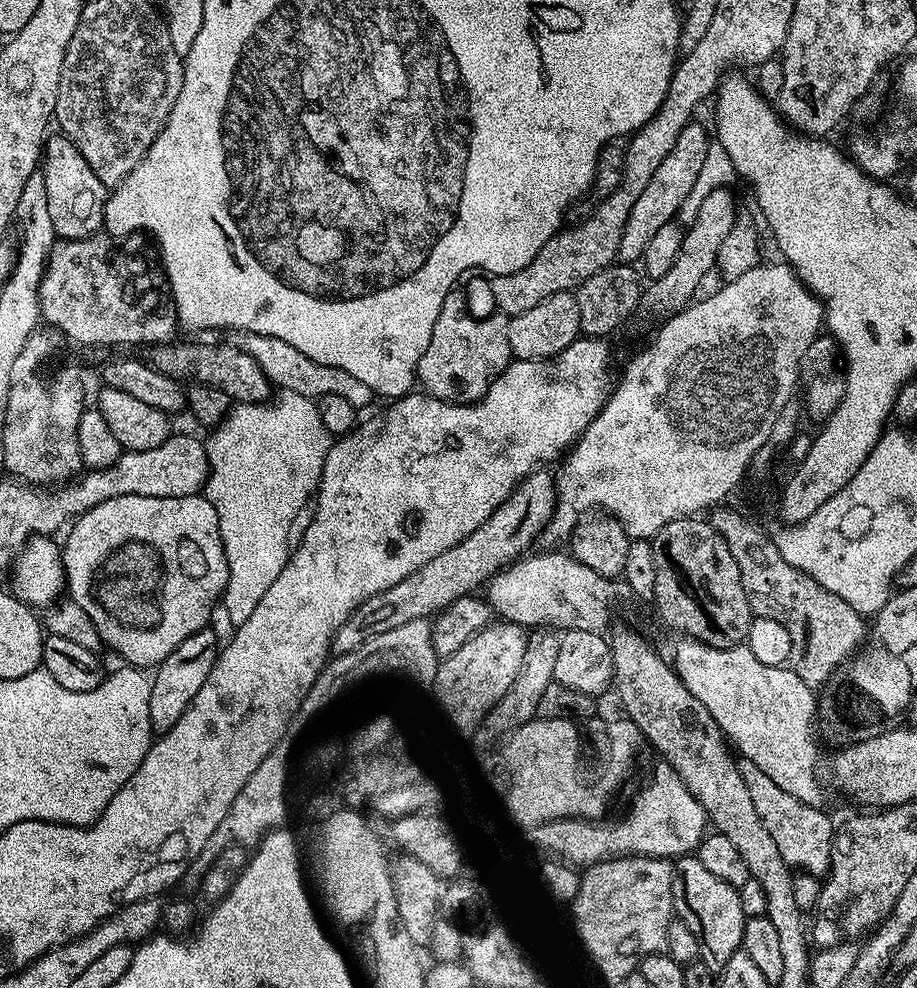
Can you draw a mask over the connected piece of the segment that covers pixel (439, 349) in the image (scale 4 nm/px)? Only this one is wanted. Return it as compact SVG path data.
M460 290L446 294L446 302L442 302L442 310L438 310L438 322L434 322L434 330L430 334L430 346L426 346L426 354L422 354L416 367L419 387L424 387L421 389L427 395L448 400L451 404L476 403L514 359L508 337L509 317L495 314L496 316L484 316L479 320L478 317L471 316L467 308L468 304Z

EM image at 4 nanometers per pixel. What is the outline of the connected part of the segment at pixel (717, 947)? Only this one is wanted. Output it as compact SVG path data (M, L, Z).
M685 855L678 864L678 892L682 897L682 904L688 907L690 915L696 919L695 927L702 941L702 948L708 952L717 965L723 966L729 958L741 951L744 943L744 921L740 893L730 882L722 882L711 870L702 866L699 855Z

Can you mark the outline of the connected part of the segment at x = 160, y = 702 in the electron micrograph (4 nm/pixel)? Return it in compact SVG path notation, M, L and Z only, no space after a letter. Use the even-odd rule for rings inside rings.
M207 627L190 634L190 638L182 641L162 663L156 665L150 690L150 726L153 733L168 732L170 726L174 726L178 718L182 718L194 694L202 690L202 682L206 682L206 674L210 674L218 655L218 643L216 644L216 636L212 631L211 627Z

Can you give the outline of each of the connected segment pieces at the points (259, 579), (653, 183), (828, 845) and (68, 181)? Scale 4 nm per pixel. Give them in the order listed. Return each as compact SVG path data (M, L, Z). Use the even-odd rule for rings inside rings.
M285 391L279 395L280 400L271 402L233 403L227 416L207 433L208 440L204 444L209 470L202 492L218 514L218 530L228 563L228 585L224 588L222 608L224 604L224 612L232 626L246 622L246 618L254 614L262 594L266 594L274 578L282 574L290 555L288 535L292 532L292 523L319 488L322 466L334 443L326 426L322 426L313 397Z
M693 122L678 134L678 142L674 142L674 150L666 154L662 166L654 170L646 190L634 202L634 210L630 210L630 218L626 218L626 230L622 230L622 242L618 242L617 257L625 264L635 265L643 261L646 246L653 241L654 234L665 224L675 221L683 208L690 190L694 190L694 182L698 182L698 174L702 170L702 162L706 162L710 132L699 122Z
M741 759L739 767L746 787L754 798L754 807L758 810L762 825L766 826L767 832L774 838L788 867L809 876L827 877L828 867L832 864L832 842L836 839L837 829L834 824L832 828L832 820L824 813L825 809L810 806L794 798L794 794L786 794L786 790L782 790L782 786L778 786L778 782L770 778L770 774L758 770L754 762Z
M49 135L45 139L42 149L42 175L46 182L46 207L50 210L50 222L61 240L86 240L95 237L104 226L104 207L108 201L109 189L98 178L98 174L90 170L90 162L86 162L86 158L78 154L78 146L74 146L68 136L55 135Z

